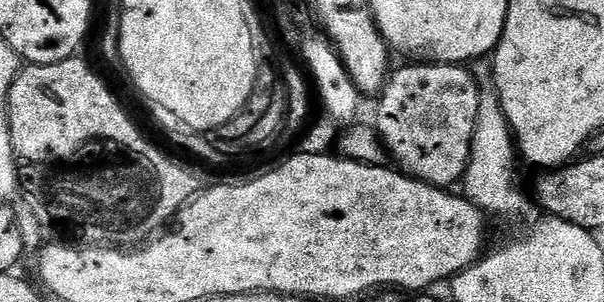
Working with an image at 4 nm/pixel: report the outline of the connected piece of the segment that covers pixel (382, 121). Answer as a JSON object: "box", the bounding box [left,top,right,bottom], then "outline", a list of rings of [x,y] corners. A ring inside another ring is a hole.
{"box":[372,62,480,188],"outline":[[[428,62],[406,64],[391,69],[385,86],[377,95],[378,111],[372,119],[378,137],[381,138],[386,153],[393,165],[409,178],[419,178],[429,186],[454,188],[466,177],[466,165],[470,163],[472,136],[476,132],[476,115],[480,113],[480,85],[462,64],[448,62]]]}

